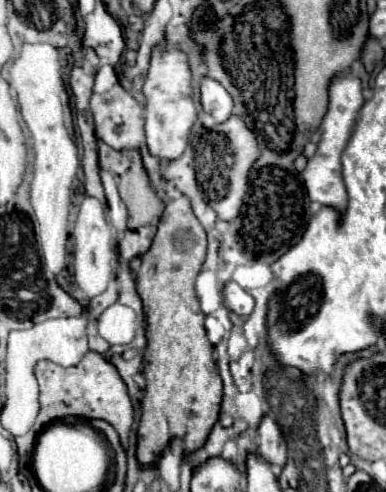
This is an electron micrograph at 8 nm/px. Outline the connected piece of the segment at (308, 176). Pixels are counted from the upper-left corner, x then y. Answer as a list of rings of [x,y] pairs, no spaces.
[[[350,73],[336,75],[334,83],[330,85],[330,107],[328,107],[328,113],[322,121],[322,137],[320,137],[316,155],[308,161],[306,169],[302,171],[304,185],[306,185],[310,201],[314,201],[322,207],[332,207],[340,215],[344,215],[346,203],[348,203],[346,187],[344,187],[342,173],[340,173],[342,171],[340,169],[340,155],[342,155],[342,151],[344,151],[344,147],[350,139],[350,133],[356,125],[356,117],[358,117],[358,111],[360,111],[362,105],[364,105],[364,97],[362,97],[362,91],[360,91],[360,79],[352,77]]]

